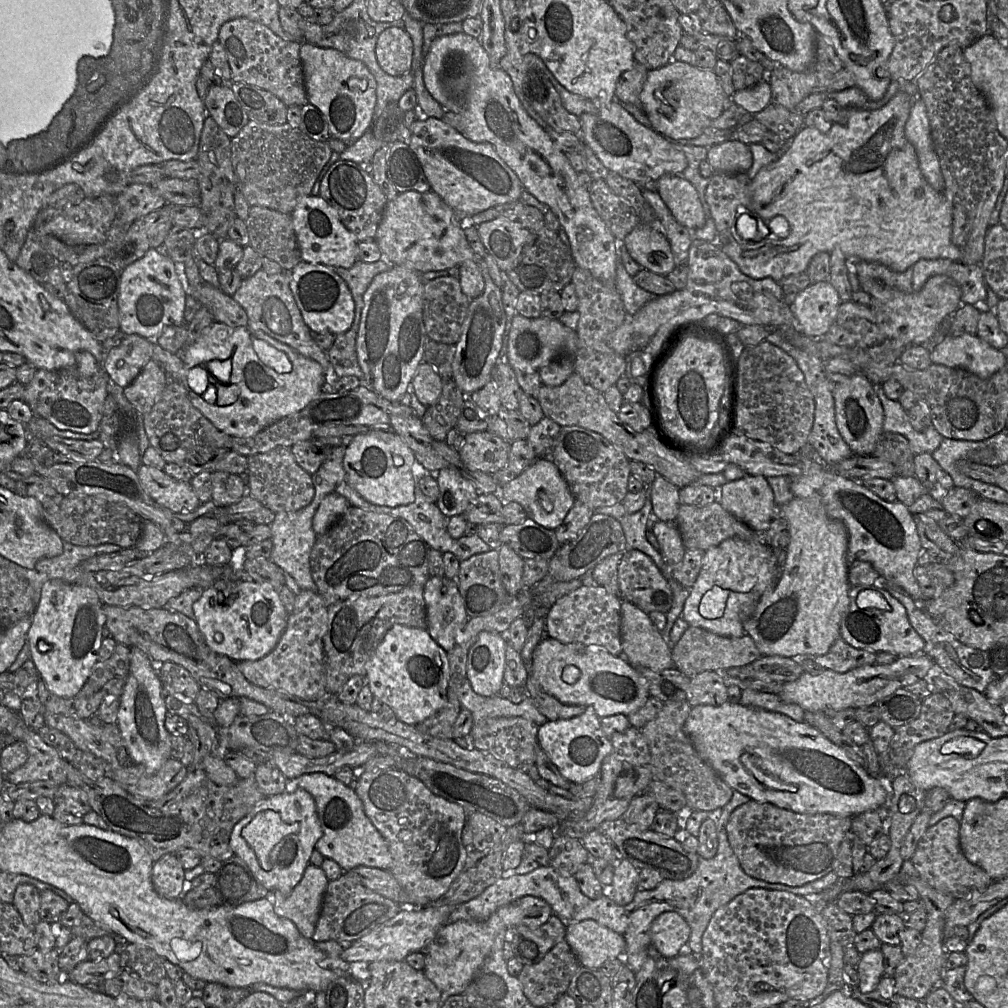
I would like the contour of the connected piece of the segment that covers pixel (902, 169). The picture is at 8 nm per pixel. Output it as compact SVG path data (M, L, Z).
M898 90L894 96L877 110L864 110L851 108L846 110L846 118L832 124L828 132L821 132L815 127L804 126L792 138L790 148L777 161L762 168L752 180L751 197L754 211L761 218L769 230L769 234L763 239L754 239L747 243L726 241L721 244L721 250L729 256L739 267L742 273L754 278L771 278L781 281L783 278L805 272L810 260L819 252L831 252L840 249L847 258L858 257L867 261L878 262L895 272L904 272L921 259L950 259L960 262L962 248L952 242L952 210L953 202L944 192L938 192L932 188L923 176L918 162L918 157L913 145L905 134L905 126L910 117L915 98L908 93Z

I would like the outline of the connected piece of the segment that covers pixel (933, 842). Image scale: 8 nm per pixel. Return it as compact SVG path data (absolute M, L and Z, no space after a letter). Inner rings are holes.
M953 817L943 818L927 828L911 861L920 878L955 900L969 900L994 882L982 868L972 864L963 854L960 847L960 821Z

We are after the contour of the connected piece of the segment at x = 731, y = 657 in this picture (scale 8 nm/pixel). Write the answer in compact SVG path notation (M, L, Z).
M689 626L680 640L672 645L673 668L676 668L688 677L702 671L743 667L761 656L754 641L747 635L738 638L720 636L695 626Z

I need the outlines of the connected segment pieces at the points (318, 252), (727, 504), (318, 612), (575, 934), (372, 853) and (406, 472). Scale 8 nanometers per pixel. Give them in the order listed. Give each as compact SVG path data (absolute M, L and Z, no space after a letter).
M320 196L303 197L291 217L302 261L350 268L359 260L356 235L343 224L337 210Z
M746 474L716 490L717 502L723 509L756 533L765 532L777 515L773 491L763 476Z
M300 590L295 596L293 611L275 648L265 657L236 662L238 670L252 684L297 696L317 700L327 696L325 688L324 643L327 628L327 606L318 592Z
M594 920L566 926L565 941L576 955L580 966L599 969L606 961L622 958L624 938Z
M325 773L304 774L287 782L287 791L297 788L307 791L315 800L323 835L315 849L325 858L336 861L347 872L359 866L389 870L392 856L387 842L364 811L364 806L353 788Z
M394 431L360 433L346 446L343 467L348 483L368 502L397 507L415 500L417 471L424 468L416 460L412 449Z

